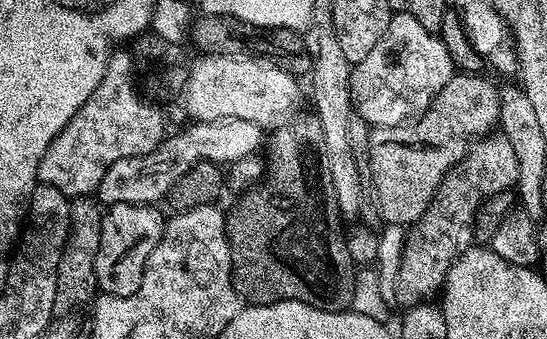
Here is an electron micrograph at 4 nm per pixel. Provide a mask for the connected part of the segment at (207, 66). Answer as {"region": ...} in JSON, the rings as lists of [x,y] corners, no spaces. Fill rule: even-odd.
{"region":[[[204,54],[196,59],[191,61],[188,81],[182,89],[184,104],[193,121],[246,118],[246,122],[254,122],[254,126],[276,130],[291,117],[288,115],[296,104],[298,80],[278,65],[262,60],[259,56]]]}

